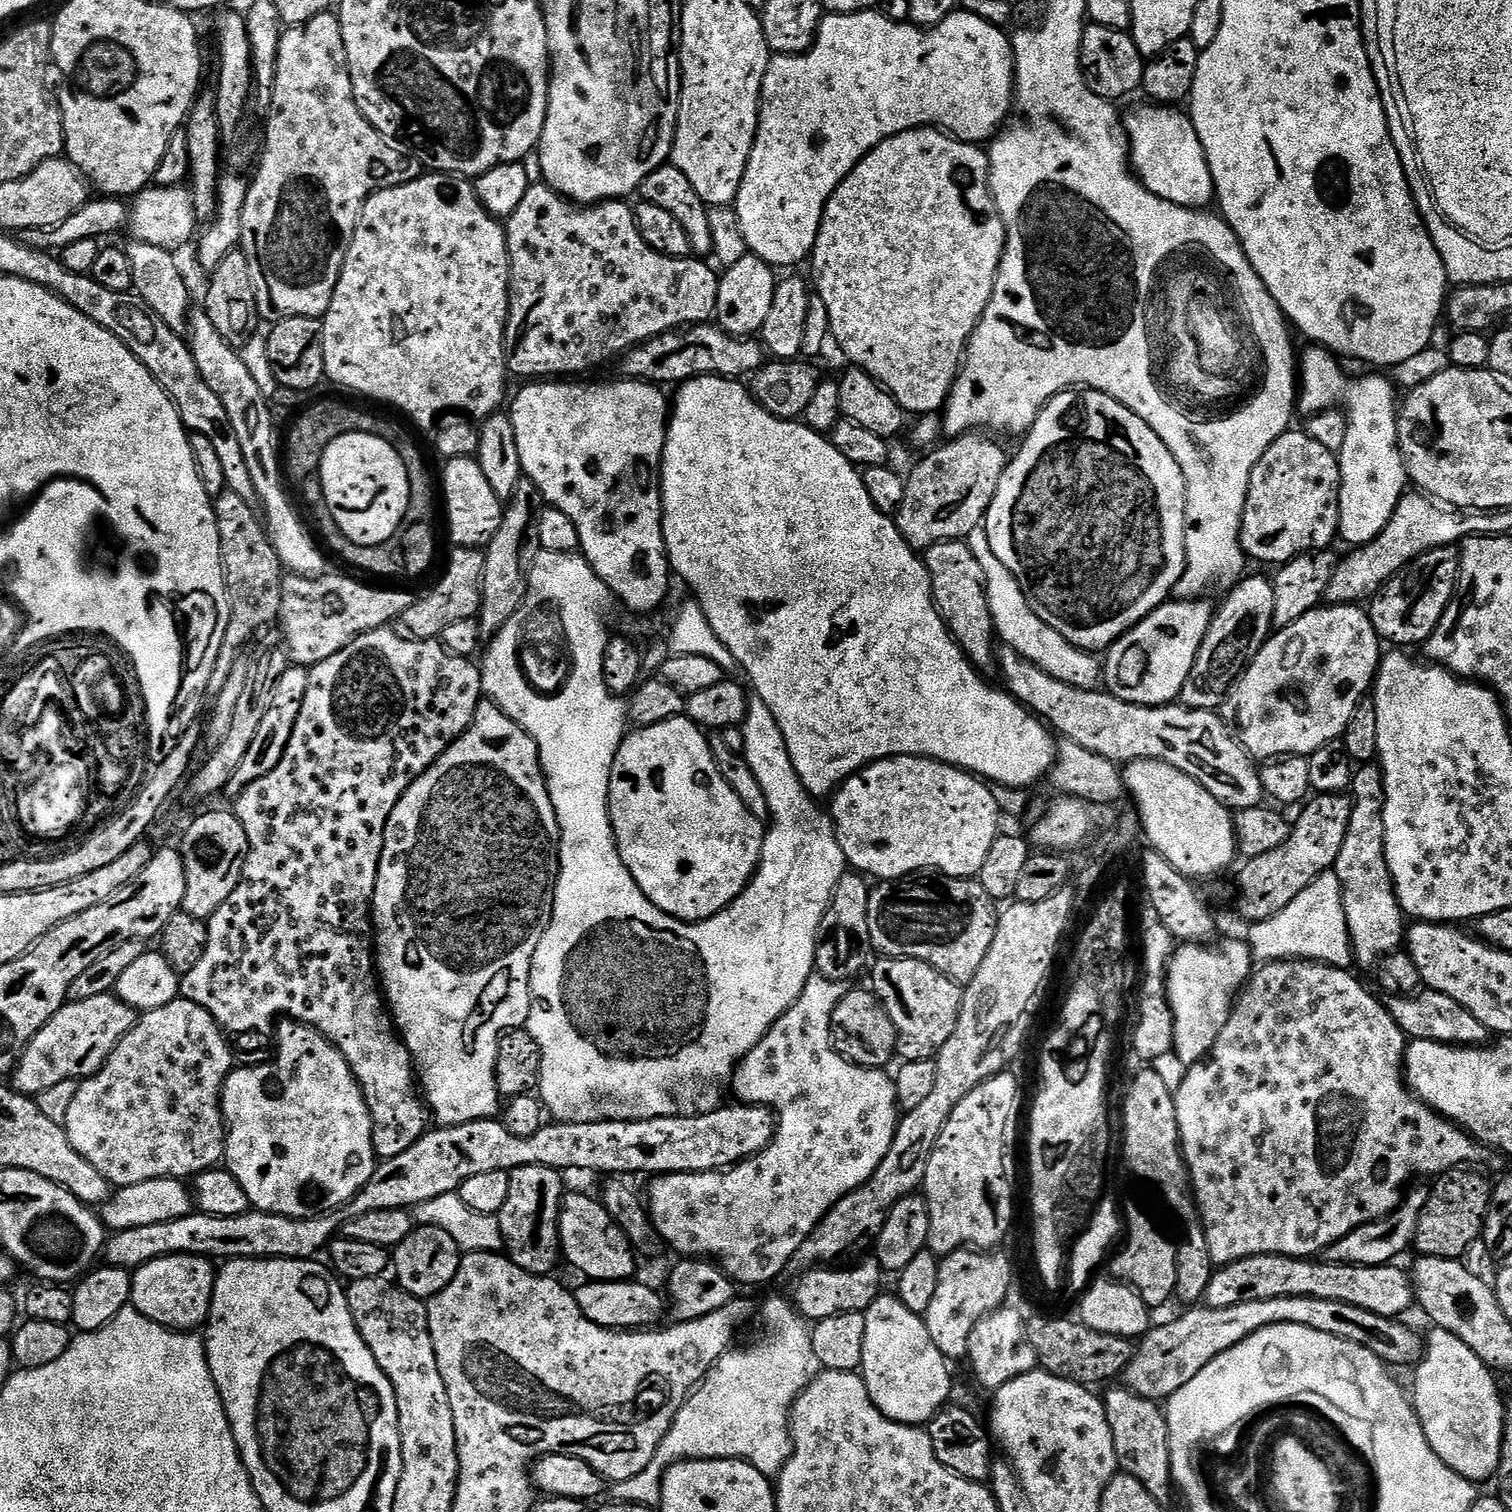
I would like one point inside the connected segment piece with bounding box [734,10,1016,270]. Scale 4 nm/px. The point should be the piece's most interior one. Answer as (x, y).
(867, 77)

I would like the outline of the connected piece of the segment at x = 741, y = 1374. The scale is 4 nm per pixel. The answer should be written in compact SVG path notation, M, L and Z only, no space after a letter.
M791 1303L768 1304L764 1316L773 1324L773 1336L768 1336L764 1344L752 1344L749 1348L737 1347L718 1358L715 1366L705 1374L704 1379L692 1389L683 1406L678 1410L666 1438L658 1446L650 1466L634 1478L613 1483L610 1488L611 1499L625 1504L646 1504L656 1506L660 1503L660 1487L664 1481L664 1472L671 1464L680 1460L745 1460L766 1477L779 1477L780 1471L792 1453L792 1435L788 1429L788 1415L792 1404L812 1377L820 1368L818 1358L814 1358L812 1333L799 1312Z

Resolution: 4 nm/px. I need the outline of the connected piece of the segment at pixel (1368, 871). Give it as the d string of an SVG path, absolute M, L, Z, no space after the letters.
M1364 762L1352 773L1352 813L1350 826L1346 830L1346 842L1342 842L1342 854L1338 854L1334 871L1344 891L1344 909L1348 933L1352 939L1352 955L1357 965L1368 968L1379 965L1385 956L1391 956L1405 943L1406 917L1396 897L1396 888L1392 885L1392 875L1384 853L1384 775L1372 762Z

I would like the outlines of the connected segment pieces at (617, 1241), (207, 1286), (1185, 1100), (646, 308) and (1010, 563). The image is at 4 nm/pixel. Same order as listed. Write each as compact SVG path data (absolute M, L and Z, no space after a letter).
M569 1191L560 1203L560 1250L588 1280L630 1280L637 1275L637 1253L595 1195Z
M178 1254L151 1260L132 1272L131 1307L163 1328L199 1329L207 1321L212 1305L216 1273L213 1261L206 1256Z
M1274 960L1264 962L1253 971L1249 981L1232 1006L1232 1013L1218 1034L1218 1042L1204 1059L1189 1067L1182 1086L1174 1090L1180 1148L1192 1182L1196 1208L1206 1230L1206 1246L1210 1246L1213 1265L1238 1262L1258 1254L1278 1254L1316 1258L1330 1245L1354 1229L1383 1216L1389 1216L1406 1195L1406 1189L1415 1176L1435 1178L1452 1168L1479 1165L1481 1145L1459 1124L1454 1124L1433 1108L1429 1108L1408 1087L1404 1075L1406 1037L1394 1022L1383 1003L1380 1004L1364 989L1364 984L1347 968L1320 964L1317 960Z
M543 182L529 183L518 210L507 217L506 231L508 233L508 325L504 331L504 357L508 363L509 373L513 377L524 378L572 378L575 372L588 372L607 360L615 361L623 357L637 344L645 344L650 338L661 336L666 332L674 332L678 328L694 324L707 324L716 315L716 299L720 276L715 267L707 268L700 258L685 258L676 260L666 254L658 254L638 234L638 222L633 205L619 200L601 200L591 206L577 206L565 196L559 196L549 184Z
M1069 390L1058 393L1053 400L1045 404L1034 426L1028 429L1023 440L1024 445L1017 450L1016 457L1013 455L1007 461L982 527L990 538L990 547L993 548L994 554L998 554L1002 566L1006 566L1010 574L1014 574L1034 614L1038 614L1042 622L1054 626L1054 630L1058 630L1058 634L1062 634L1062 638L1066 638L1076 648L1093 654L1107 650L1118 637L1129 632L1134 625L1142 622L1153 610L1165 603L1175 593L1176 583L1182 578L1186 562L1184 515L1188 501L1184 475L1174 454L1166 450L1162 438L1158 438L1158 434L1154 434L1154 430L1150 430L1150 426L1146 426L1146 422L1142 422L1138 414L1134 414L1129 408L1122 406L1122 402L1110 398L1104 392Z

